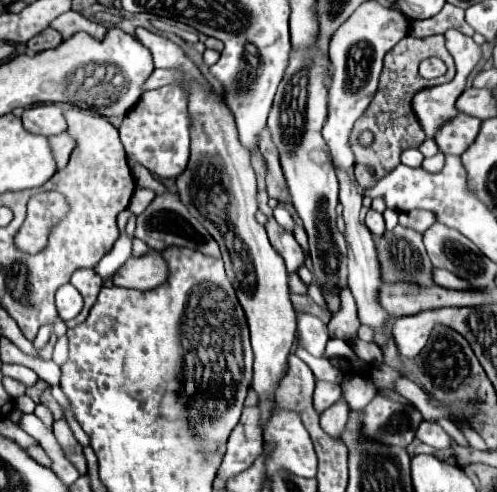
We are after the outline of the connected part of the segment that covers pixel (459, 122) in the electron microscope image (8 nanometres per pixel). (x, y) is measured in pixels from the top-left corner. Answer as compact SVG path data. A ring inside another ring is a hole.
M459 113L439 127L433 141L437 143L441 153L461 155L475 141L479 127L481 127L481 119L473 119L469 115Z

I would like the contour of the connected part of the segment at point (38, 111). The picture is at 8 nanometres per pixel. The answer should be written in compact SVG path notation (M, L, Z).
M55 103L35 105L35 107L25 109L21 115L21 121L23 121L23 127L27 131L31 131L33 135L51 137L51 135L59 135L67 129L63 111Z

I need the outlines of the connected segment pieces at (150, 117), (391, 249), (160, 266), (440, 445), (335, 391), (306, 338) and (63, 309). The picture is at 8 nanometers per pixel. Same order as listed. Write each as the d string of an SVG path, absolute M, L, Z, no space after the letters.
M161 87L147 91L125 115L119 135L127 159L147 167L151 173L163 179L177 177L189 161L189 113L183 87Z
M397 225L393 231L385 231L383 237L375 241L377 249L377 261L379 261L379 271L381 271L381 281L383 283L417 283L419 287L431 287L433 285L433 265L429 261L429 255L423 247L423 235Z
M151 251L143 257L129 257L113 273L111 279L113 279L113 285L117 287L149 291L153 287L159 287L159 283L167 279L167 267L159 251Z
M423 421L421 427L417 427L415 437L419 441L435 447L435 449L449 449L449 441L451 441L451 437L439 425L433 425L433 423L427 423L427 421Z
M317 381L315 395L313 395L313 407L317 413L323 413L327 407L337 403L341 399L341 387L337 383Z
M299 313L297 319L297 329L299 329L299 337L297 341L315 357L321 357L325 351L325 345L329 341L329 333L327 333L327 325L313 315L307 313Z
M71 283L63 285L57 291L57 309L59 309L59 317L65 319L65 321L69 321L69 319L73 319L81 313L83 297Z

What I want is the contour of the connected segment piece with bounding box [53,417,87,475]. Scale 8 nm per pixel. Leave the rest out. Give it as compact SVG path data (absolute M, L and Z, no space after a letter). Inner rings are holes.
M63 417L53 421L53 433L55 433L59 445L63 447L65 457L69 461L73 461L73 465L79 469L81 475L85 475L87 473L87 463L85 463L83 447L77 443L77 439L73 437L73 433L71 433L71 429L69 429L69 425L67 425L67 421Z

